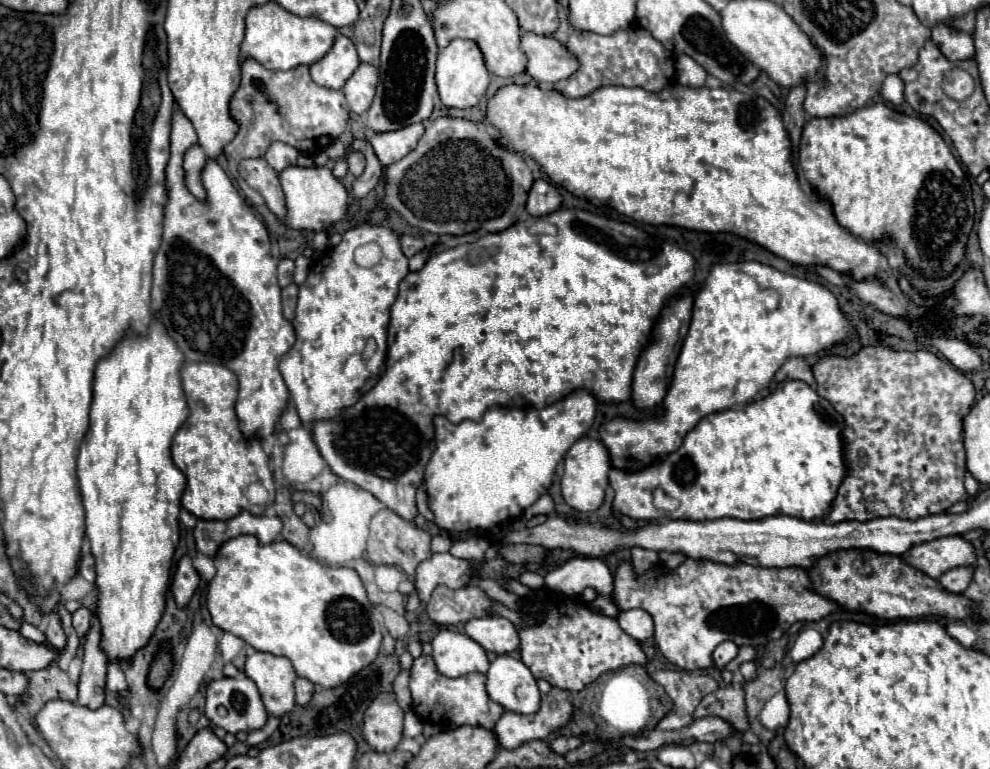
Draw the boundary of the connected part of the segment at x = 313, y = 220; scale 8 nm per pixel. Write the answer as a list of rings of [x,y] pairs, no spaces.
[[[288,167],[280,175],[280,183],[286,195],[288,215],[284,219],[292,229],[310,229],[310,231],[328,231],[338,221],[344,219],[350,203],[346,187],[332,175],[328,167]]]

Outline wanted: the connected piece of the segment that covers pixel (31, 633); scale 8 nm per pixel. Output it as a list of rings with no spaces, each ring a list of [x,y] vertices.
[[[22,623],[22,629],[20,629],[20,633],[22,633],[22,635],[26,635],[30,641],[36,641],[36,643],[44,643],[44,641],[46,641],[44,633],[42,633],[38,627],[34,627],[34,625],[28,625],[28,623]]]

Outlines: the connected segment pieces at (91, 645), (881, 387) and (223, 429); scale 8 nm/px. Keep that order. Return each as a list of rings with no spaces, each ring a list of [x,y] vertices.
[[[94,615],[92,617],[92,627],[86,635],[84,643],[84,667],[80,673],[80,683],[78,683],[78,705],[98,709],[104,705],[104,685],[106,685],[106,665],[108,657],[104,649],[100,647],[100,621]]]
[[[864,347],[854,357],[828,355],[814,365],[818,395],[828,399],[846,421],[846,463],[848,475],[832,503],[828,521],[868,521],[878,517],[920,519],[946,511],[956,501],[968,501],[964,489],[966,451],[962,421],[974,403],[972,381],[938,359],[930,351],[892,351],[886,347]]]
[[[184,363],[182,385],[184,385],[186,401],[190,407],[190,417],[178,429],[178,433],[174,435],[174,441],[172,441],[172,459],[174,459],[176,467],[186,475],[186,491],[182,495],[182,507],[200,519],[226,521],[226,519],[236,517],[240,511],[250,511],[252,515],[262,515],[268,505],[262,505],[262,507],[252,505],[246,499],[246,487],[250,483],[262,483],[270,491],[270,497],[272,497],[274,479],[272,479],[272,471],[270,471],[270,459],[264,453],[262,443],[256,439],[248,441],[244,437],[244,433],[240,431],[238,417],[234,413],[234,403],[238,397],[236,375],[228,367],[216,365],[216,363]]]

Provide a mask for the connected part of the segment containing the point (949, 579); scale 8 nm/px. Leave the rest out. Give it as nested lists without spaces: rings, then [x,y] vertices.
[[[958,567],[958,569],[950,569],[946,573],[940,575],[940,585],[950,591],[950,593],[962,593],[970,581],[972,581],[972,569],[970,567]]]

